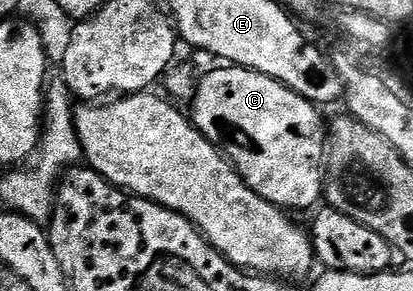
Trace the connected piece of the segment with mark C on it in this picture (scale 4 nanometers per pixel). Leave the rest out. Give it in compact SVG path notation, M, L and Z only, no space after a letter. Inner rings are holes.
M232 64L220 68L222 70L213 70L210 74L202 73L193 93L191 121L197 131L228 158L237 174L256 194L263 196L263 200L286 212L316 207L316 202L320 203L323 198L323 159L327 137L326 123L321 123L322 111L279 80L263 76L263 72Z

